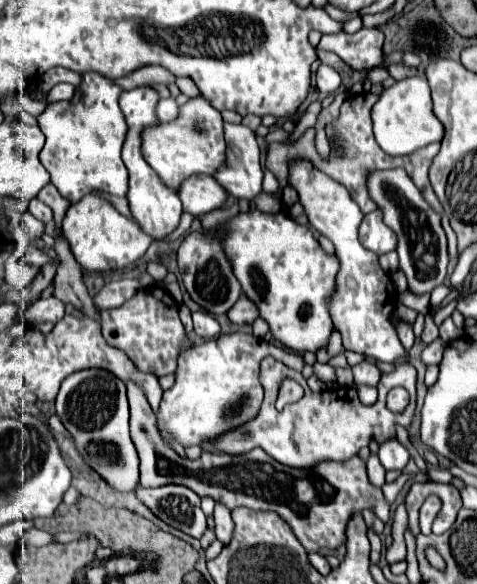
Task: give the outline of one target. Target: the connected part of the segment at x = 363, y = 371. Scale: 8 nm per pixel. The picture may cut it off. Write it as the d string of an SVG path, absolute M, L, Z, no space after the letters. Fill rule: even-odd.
M358 363L352 367L352 373L354 373L354 383L362 383L362 385L376 385L380 381L380 371L376 365L372 363Z

